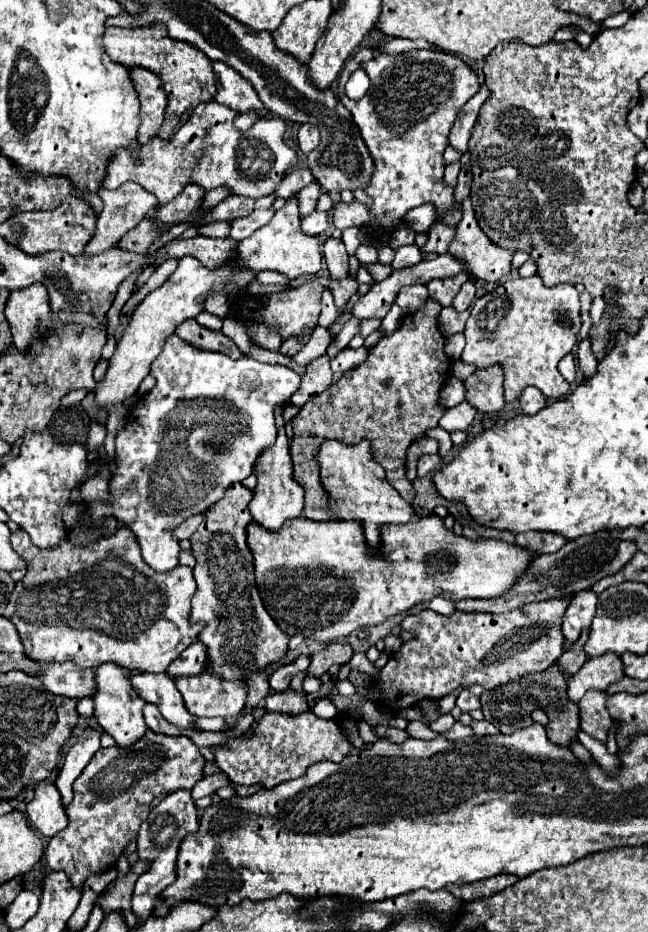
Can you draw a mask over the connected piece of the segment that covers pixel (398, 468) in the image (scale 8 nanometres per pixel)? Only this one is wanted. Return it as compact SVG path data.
M428 299L416 313L410 313L404 317L402 325L392 333L392 335L384 335L376 347L370 349L368 359L358 365L352 371L346 371L338 383L330 385L328 391L324 391L322 395L312 397L302 409L300 413L292 419L292 441L290 441L290 453L292 453L292 463L294 463L294 477L296 481L304 487L306 491L306 503L304 503L304 517L312 519L312 521L330 521L330 513L324 509L326 505L326 491L322 491L320 487L320 479L318 479L318 467L314 461L314 453L318 449L318 445L324 439L340 439L344 443L358 443L364 437L372 441L372 455L376 457L376 461L384 467L386 471L386 479L388 483L408 501L412 503L414 499L414 487L412 483L404 477L406 475L406 449L420 437L426 437L428 429L438 427L440 417L446 413L446 407L440 405L440 387L444 383L444 379L448 377L450 371L450 357L444 353L444 343L446 337L440 331L438 325L438 317L440 317L442 305L436 303L434 299Z

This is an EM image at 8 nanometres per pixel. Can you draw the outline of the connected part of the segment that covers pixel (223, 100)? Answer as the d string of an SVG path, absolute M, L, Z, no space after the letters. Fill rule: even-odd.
M212 61L212 67L218 77L218 93L214 97L216 103L226 105L238 113L250 109L256 109L260 115L268 113L262 101L258 99L254 87L238 71L228 67L226 63L216 63L216 61Z

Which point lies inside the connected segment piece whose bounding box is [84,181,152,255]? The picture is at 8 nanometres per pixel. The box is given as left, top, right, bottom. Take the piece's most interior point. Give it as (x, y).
(124, 207)

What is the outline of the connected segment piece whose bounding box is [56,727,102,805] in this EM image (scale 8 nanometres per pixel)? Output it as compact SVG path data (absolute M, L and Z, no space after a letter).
M86 727L84 733L78 737L78 741L70 747L66 761L64 761L64 765L56 777L56 787L62 795L64 805L68 805L72 801L74 779L88 765L88 759L92 759L92 755L100 749L100 737L102 737L100 731L96 731L94 727Z

